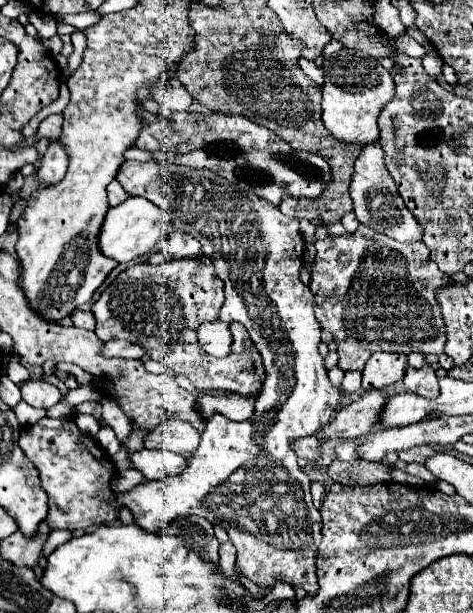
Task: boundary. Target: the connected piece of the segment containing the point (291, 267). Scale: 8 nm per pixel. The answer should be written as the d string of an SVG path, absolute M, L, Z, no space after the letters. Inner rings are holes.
M123 162L115 180L125 188L129 196L141 196L157 204L169 214L169 220L175 224L177 230L191 234L201 242L203 256L211 258L217 276L225 282L225 304L219 312L219 320L223 324L241 322L247 328L251 340L263 356L267 378L263 382L261 396L257 396L255 414L249 420L231 422L225 416L215 414L207 420L199 448L179 476L141 482L125 494L115 492L113 506L117 506L117 510L129 508L135 524L145 532L163 532L171 522L181 516L203 516L211 524L215 516L215 522L227 530L229 540L237 548L237 564L245 578L257 582L259 586L265 586L267 590L273 588L275 580L283 580L293 588L303 588L305 592L315 594L315 558L317 546L321 542L321 516L311 502L311 480L305 472L301 472L291 444L297 438L317 434L331 420L331 416L341 406L343 390L331 386L323 356L317 352L321 326L313 312L313 294L309 286L299 280L305 250L299 220L287 218L277 206L265 200L243 198L237 186L213 174L211 170L185 166L169 166L163 170L163 166L159 166L157 162ZM265 298L269 304L273 304L275 314L265 314ZM261 456L267 456L271 460L271 468L259 466Z

